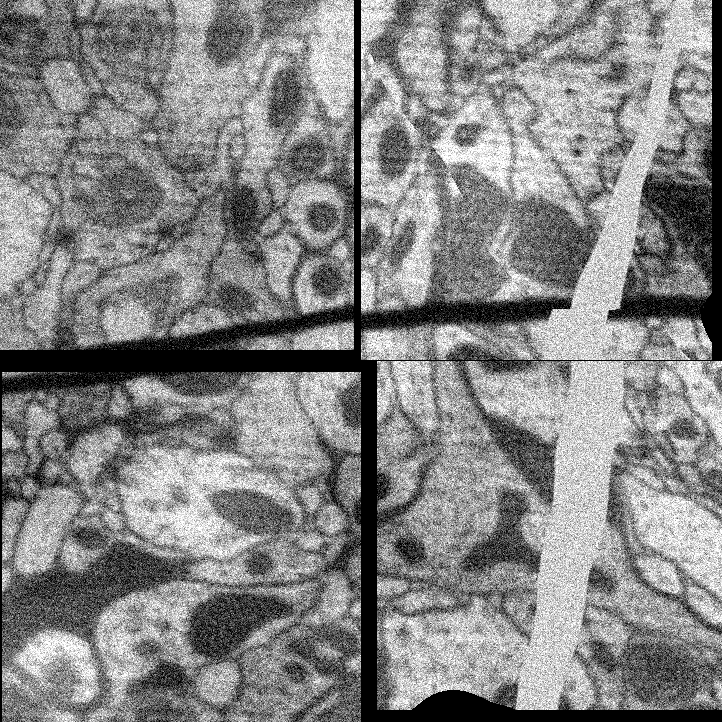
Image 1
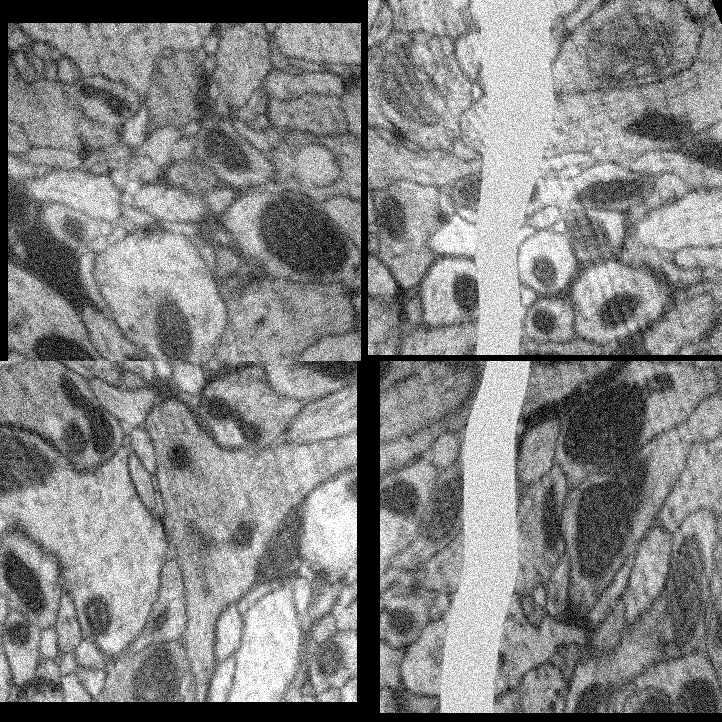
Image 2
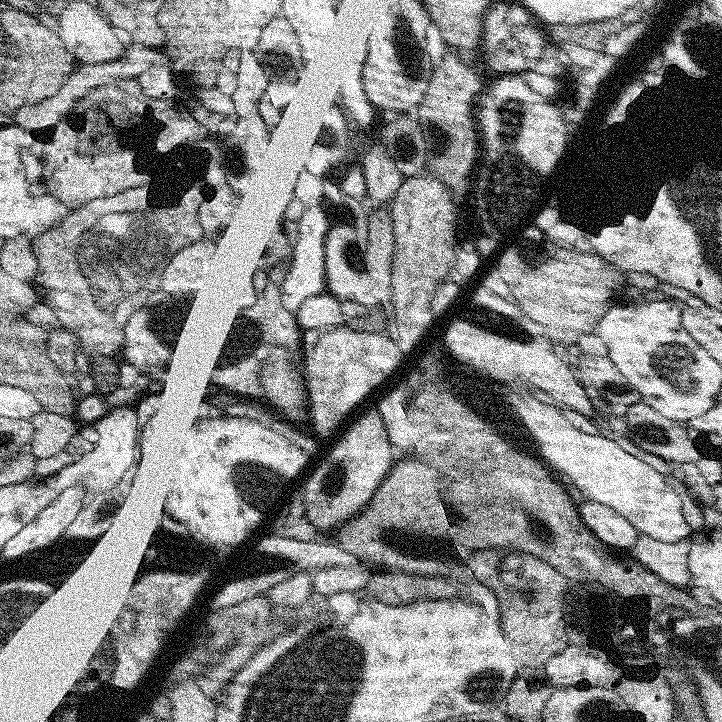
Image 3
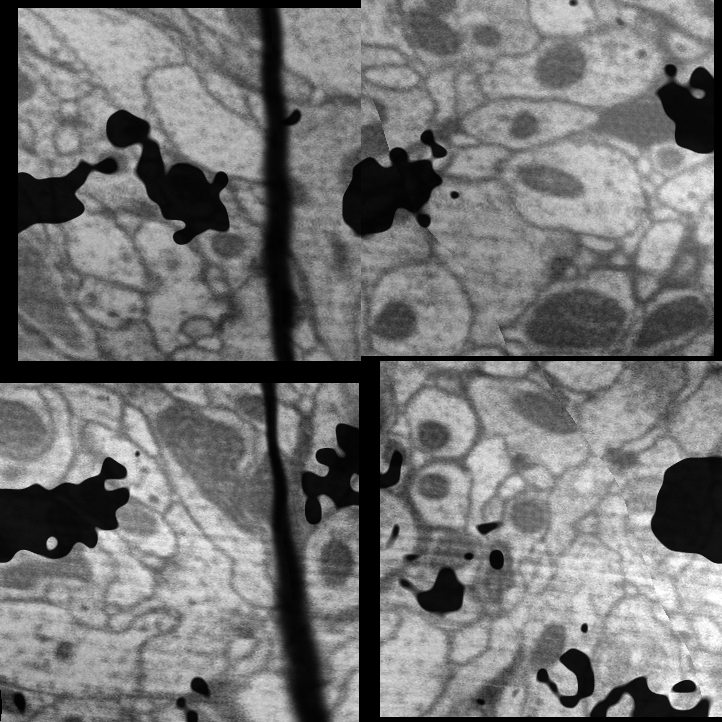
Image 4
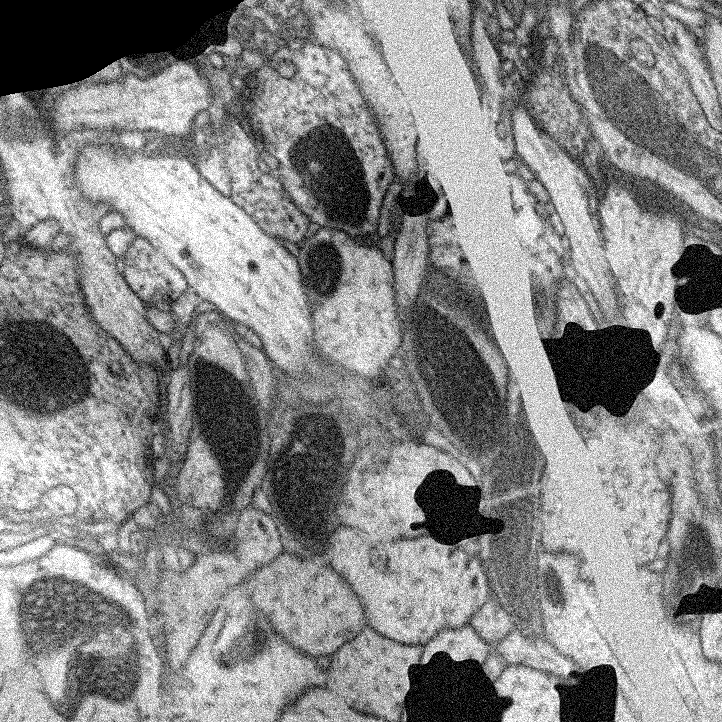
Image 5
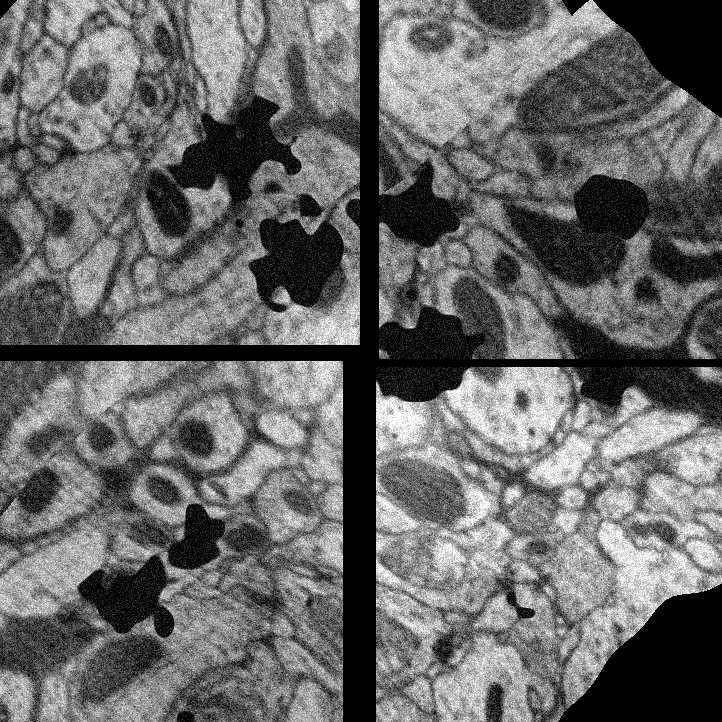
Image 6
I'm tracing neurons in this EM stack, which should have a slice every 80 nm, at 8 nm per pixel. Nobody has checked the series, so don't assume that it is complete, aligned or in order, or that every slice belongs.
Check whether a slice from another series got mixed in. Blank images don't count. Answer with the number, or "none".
5

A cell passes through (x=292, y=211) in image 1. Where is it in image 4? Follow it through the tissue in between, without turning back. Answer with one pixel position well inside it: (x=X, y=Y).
(x=438, y=492)

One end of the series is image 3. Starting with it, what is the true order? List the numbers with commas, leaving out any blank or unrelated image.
3, 6, 1, 2, 4

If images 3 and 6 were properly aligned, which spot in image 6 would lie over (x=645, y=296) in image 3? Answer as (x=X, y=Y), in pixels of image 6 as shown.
(x=45, y=143)

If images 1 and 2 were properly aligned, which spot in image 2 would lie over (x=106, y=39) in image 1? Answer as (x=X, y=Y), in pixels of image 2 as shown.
(x=621, y=24)

